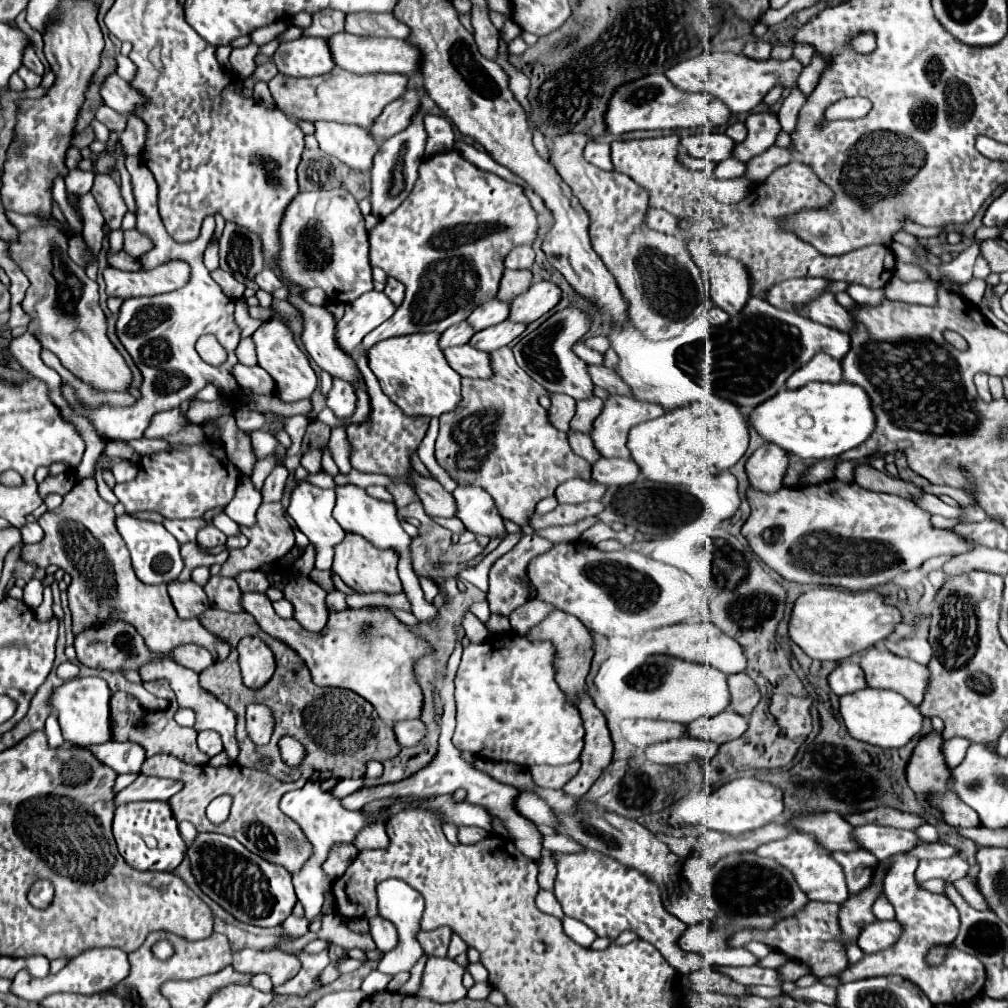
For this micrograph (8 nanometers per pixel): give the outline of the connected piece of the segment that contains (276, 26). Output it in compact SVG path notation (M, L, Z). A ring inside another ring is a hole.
M273 22L273 24L269 24L269 26L265 26L265 28L259 28L259 30L255 30L253 34L251 34L251 40L257 44L257 46L263 46L263 44L267 44L267 42L271 42L273 38L277 38L281 32L285 32L287 30L287 22Z

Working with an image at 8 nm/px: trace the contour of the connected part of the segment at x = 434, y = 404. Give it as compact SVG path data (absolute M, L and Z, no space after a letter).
M425 332L387 338L367 350L369 368L377 376L381 390L407 416L441 416L461 400L461 376L447 364L437 342L439 334Z

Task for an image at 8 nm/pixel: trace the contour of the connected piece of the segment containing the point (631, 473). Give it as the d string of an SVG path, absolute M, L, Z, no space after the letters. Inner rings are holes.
M601 458L593 464L593 478L601 484L617 484L617 486L625 486L625 484L633 484L639 478L641 470L639 466L627 458Z

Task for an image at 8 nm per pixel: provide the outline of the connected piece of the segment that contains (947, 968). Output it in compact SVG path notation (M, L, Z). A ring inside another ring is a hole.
M899 852L891 856L891 866L885 874L885 896L893 904L897 912L897 922L903 928L901 938L895 946L881 950L877 954L865 954L859 962L849 964L843 974L839 974L839 982L853 982L863 980L871 976L889 976L899 974L907 980L911 980L915 986L919 986L927 998L933 1004L953 1004L953 1006L965 1006L973 998L977 998L983 992L985 984L985 966L963 950L953 948L953 940L959 934L959 912L943 894L933 894L927 890L921 890L915 882L913 872L917 870L919 858L913 858L909 852ZM935 946L947 946L949 952L945 960L939 966L927 964L927 952Z

